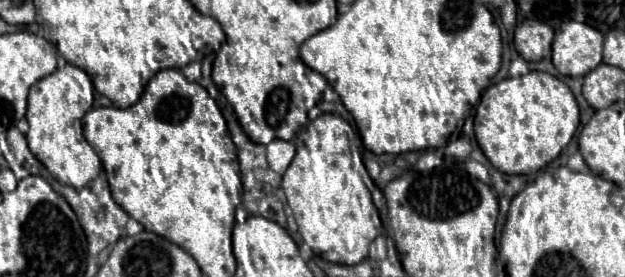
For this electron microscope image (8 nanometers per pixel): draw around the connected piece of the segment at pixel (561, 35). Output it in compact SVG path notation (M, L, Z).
M564 22L552 42L554 68L564 76L584 76L602 62L602 34L580 22Z

